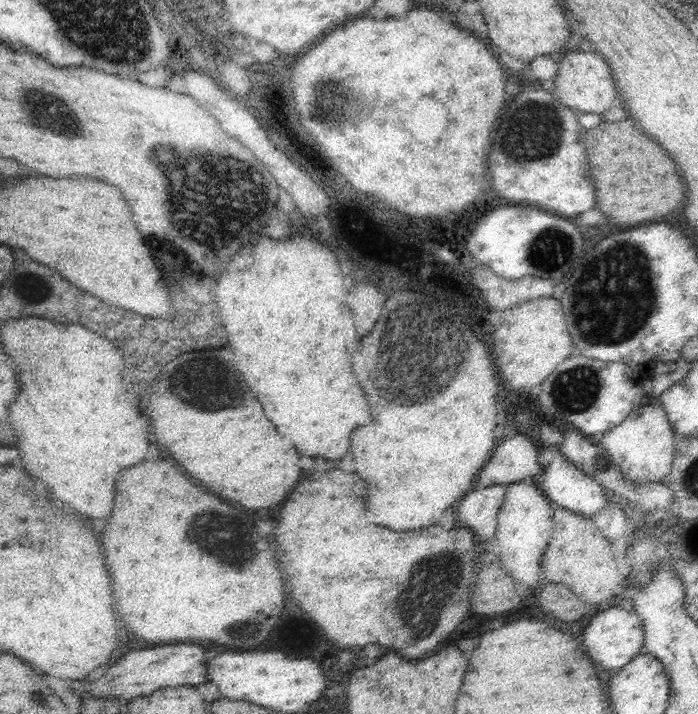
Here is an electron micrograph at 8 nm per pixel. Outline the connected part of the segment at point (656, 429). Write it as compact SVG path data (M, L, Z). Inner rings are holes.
M657 398L655 404L632 411L620 424L603 434L600 445L634 485L658 482L671 471L677 436L668 422L666 411Z

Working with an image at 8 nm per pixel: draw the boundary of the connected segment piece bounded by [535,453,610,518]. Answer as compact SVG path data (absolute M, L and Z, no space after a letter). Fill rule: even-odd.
M556 453L548 467L540 471L535 481L543 495L553 502L553 507L571 510L580 516L593 517L609 504L609 491L559 453Z

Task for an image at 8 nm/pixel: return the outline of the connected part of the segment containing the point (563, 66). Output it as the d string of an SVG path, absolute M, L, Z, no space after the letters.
M568 52L557 62L558 72L553 80L554 99L578 112L600 114L618 102L618 92L611 68L601 55L592 52Z

